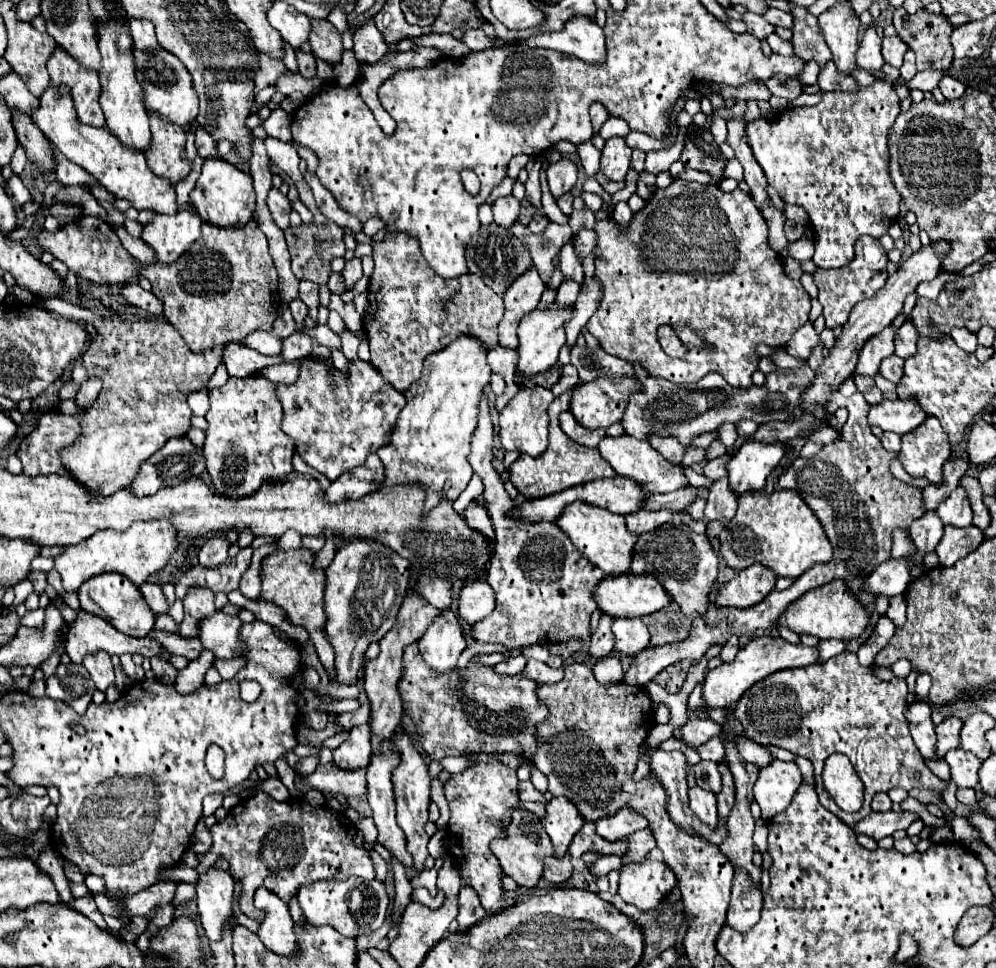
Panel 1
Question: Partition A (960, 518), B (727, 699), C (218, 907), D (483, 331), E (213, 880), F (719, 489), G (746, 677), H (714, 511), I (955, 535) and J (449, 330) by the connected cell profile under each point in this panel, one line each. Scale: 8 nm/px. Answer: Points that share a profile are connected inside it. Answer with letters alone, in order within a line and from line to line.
A
B G
C E
D J
F H
I

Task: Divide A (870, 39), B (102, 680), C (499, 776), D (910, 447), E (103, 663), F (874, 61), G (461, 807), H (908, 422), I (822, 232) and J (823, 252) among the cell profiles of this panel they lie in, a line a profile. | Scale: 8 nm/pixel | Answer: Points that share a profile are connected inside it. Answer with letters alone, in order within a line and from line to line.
A F
B E
C G
D
H
I J

